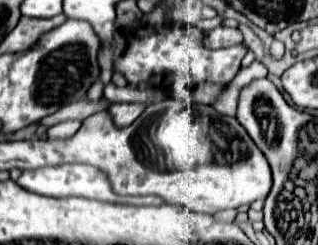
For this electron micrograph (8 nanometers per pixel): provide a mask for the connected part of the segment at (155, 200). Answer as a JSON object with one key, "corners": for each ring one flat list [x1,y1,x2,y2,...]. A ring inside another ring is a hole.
{"corners":[[66,163,58,167,42,167,34,171,24,171,18,179,20,187,28,187,32,193,42,193,46,197,86,197,86,199,98,199,98,201,110,201,110,203,126,203,126,205,162,205,164,201,160,197,120,197,110,189,110,183,102,171,96,167,84,165,84,163]]}

